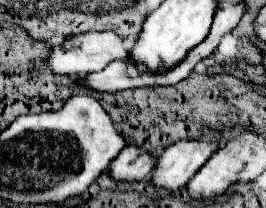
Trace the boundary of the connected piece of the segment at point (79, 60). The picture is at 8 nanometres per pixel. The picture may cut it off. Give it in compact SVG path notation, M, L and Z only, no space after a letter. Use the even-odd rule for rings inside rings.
M91 31L55 43L45 61L55 73L85 75L105 69L115 59L129 59L129 49L125 47L123 37L113 31Z

